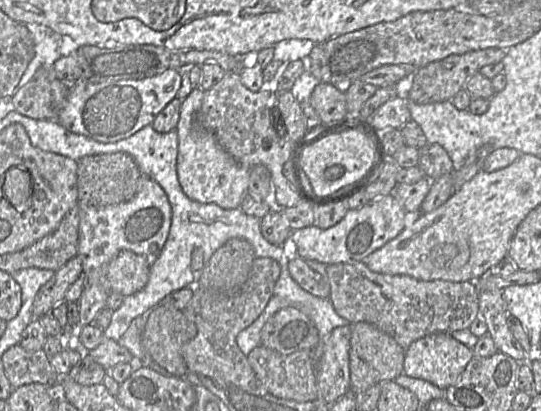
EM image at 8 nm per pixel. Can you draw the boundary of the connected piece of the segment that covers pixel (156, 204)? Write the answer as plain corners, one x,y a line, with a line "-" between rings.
142,175
138,193
129,201
95,208
79,205
79,242
77,255
82,259
84,290
79,304
79,324
91,324
97,313
105,307
109,292
107,268
109,262
122,250
129,250
146,258
152,265
158,258
170,231
172,210
161,186

